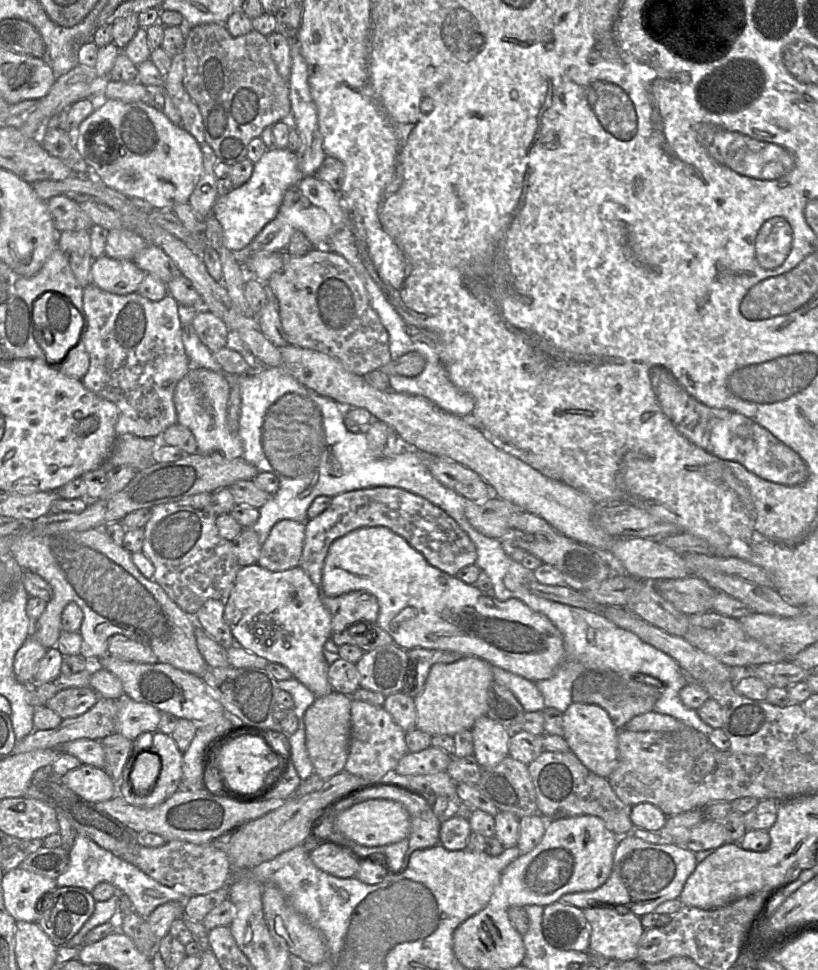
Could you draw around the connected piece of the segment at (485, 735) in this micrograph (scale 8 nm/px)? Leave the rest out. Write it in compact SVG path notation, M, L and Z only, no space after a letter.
M488 715L480 716L471 727L473 755L481 767L493 767L508 756L510 734Z

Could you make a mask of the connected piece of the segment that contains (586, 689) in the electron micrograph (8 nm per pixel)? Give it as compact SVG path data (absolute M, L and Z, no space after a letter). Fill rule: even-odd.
M588 670L574 681L572 702L595 704L602 707L620 730L624 729L624 726L633 717L653 711L654 705L662 692L663 688L659 685L659 681L648 675L639 674L633 678L623 678L612 671ZM655 683L658 685L655 686Z

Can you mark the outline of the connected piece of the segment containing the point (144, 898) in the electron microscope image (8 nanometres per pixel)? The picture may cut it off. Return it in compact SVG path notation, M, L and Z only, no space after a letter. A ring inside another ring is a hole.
M77 834L70 849L70 861L67 870L56 878L56 882L58 887L76 886L84 888L91 895L98 883L108 882L114 885L117 891L127 895L134 911L144 919L147 919L159 905L169 901L185 902L189 897L193 896L187 889L174 889L157 882L135 865L101 848L94 841L81 834ZM88 859L93 859L95 862L89 863L89 866L86 867L85 862Z

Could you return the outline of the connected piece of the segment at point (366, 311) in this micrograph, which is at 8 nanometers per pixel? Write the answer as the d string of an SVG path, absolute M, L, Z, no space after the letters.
M315 247L312 248L307 254L300 257L287 256L286 253L286 259L283 267L279 271L272 274L267 283L263 284L266 285L277 300L282 327L286 333L289 344L324 352L339 360L347 371L361 376L364 376L373 370L379 369L381 366L384 366L391 361L389 334L382 324L377 312L370 304L369 295L362 279L343 256L335 252L330 252L324 248Z

